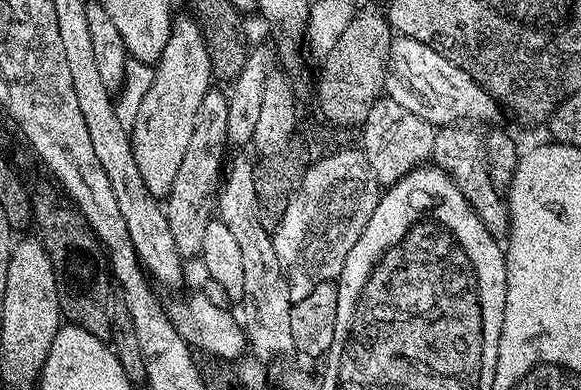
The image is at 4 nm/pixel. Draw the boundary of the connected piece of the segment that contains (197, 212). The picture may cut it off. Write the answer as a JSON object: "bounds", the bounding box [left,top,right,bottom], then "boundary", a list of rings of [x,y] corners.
{"bounds":[164,89,229,257],"boundary":[[[211,89],[200,101],[200,113],[196,115],[196,129],[188,140],[188,149],[184,152],[184,161],[180,161],[180,170],[172,180],[172,189],[164,196],[164,210],[168,226],[175,238],[176,249],[183,257],[197,256],[202,249],[204,229],[212,218],[212,192],[224,167],[222,157],[228,150],[226,126],[228,125],[229,101],[224,90]]]}

